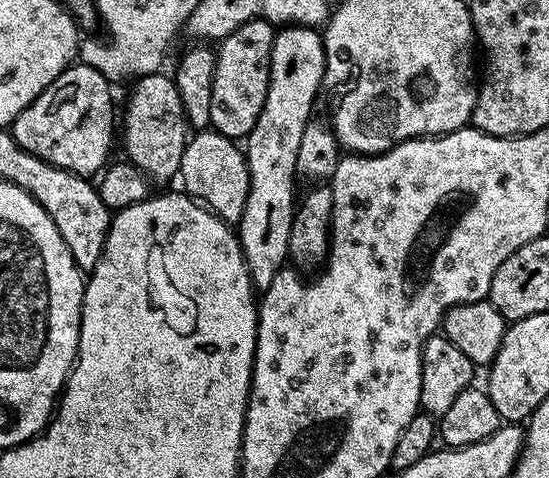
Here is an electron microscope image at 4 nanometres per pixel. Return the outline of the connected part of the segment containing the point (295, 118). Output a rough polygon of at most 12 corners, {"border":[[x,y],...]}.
{"border":[[273,34],[263,111],[243,141],[235,232],[254,290],[286,268],[303,127],[325,38]]}

